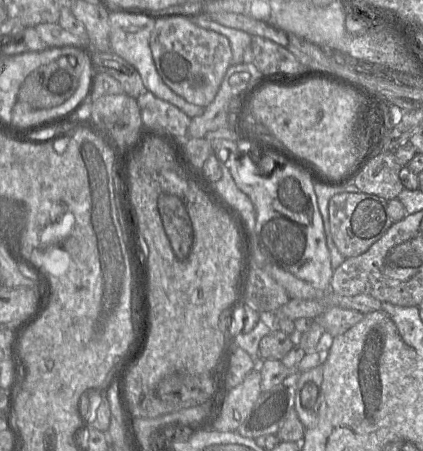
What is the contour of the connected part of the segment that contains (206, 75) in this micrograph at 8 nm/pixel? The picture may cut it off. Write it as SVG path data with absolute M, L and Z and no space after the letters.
M181 17L157 20L149 45L156 70L163 82L187 102L203 108L213 101L232 65L232 50L227 37Z

